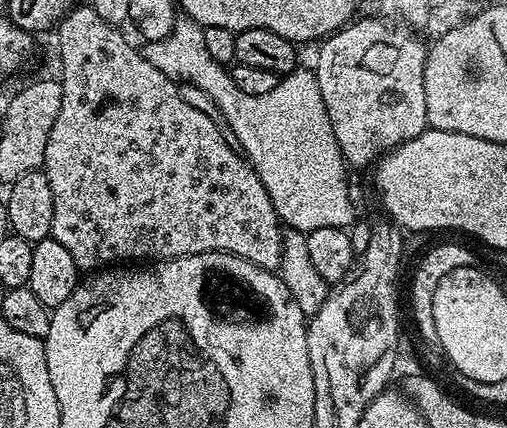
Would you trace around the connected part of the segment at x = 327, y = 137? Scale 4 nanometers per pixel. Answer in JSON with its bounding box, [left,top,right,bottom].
[142,19,353,235]

